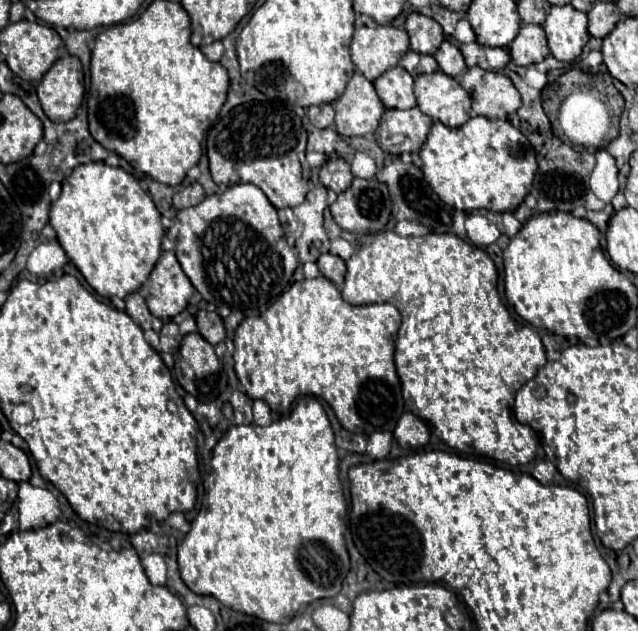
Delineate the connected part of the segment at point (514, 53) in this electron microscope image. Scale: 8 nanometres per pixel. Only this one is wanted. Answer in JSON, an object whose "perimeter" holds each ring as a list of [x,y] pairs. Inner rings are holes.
{"perimeter":[[[523,24],[517,38],[509,46],[509,54],[515,64],[531,66],[541,62],[549,54],[545,30],[539,24]]]}

